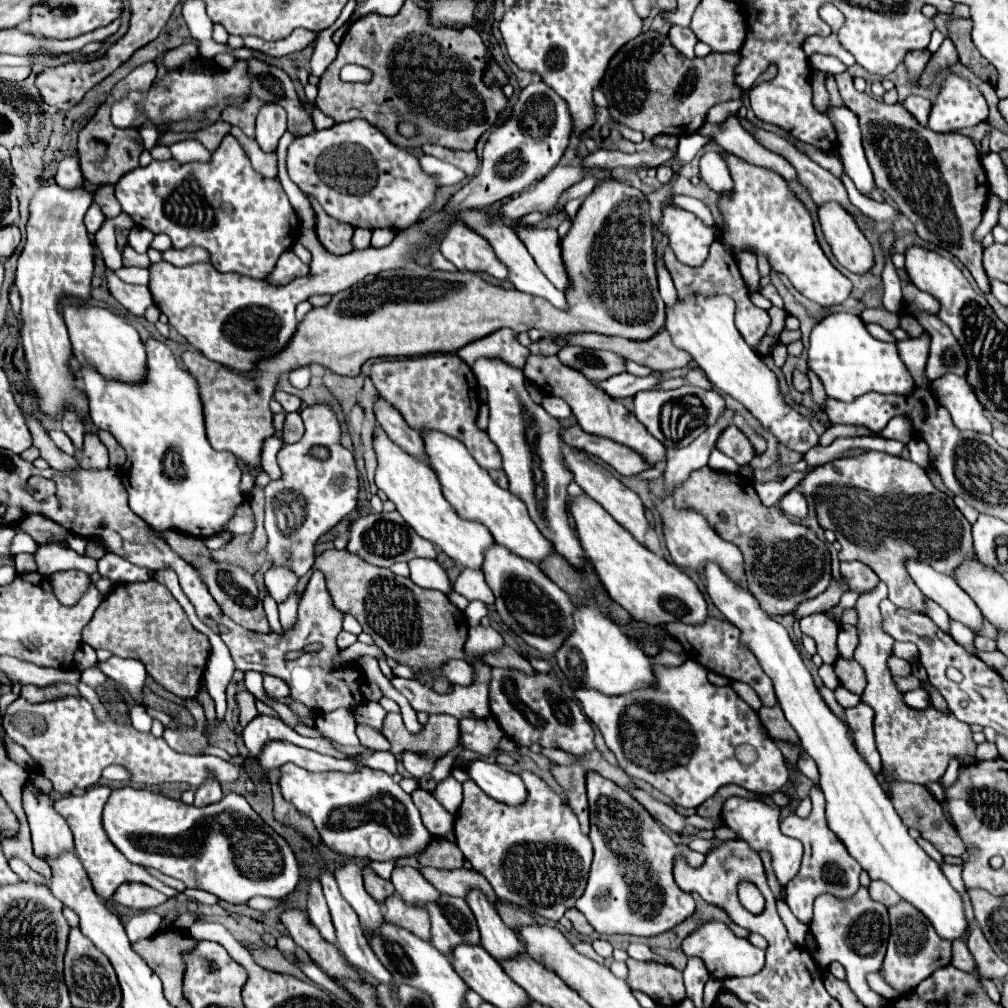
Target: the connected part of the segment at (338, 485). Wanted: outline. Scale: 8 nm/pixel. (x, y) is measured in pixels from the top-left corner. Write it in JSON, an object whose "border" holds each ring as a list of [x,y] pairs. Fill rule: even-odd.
{"border":[[[313,404],[301,410],[305,424],[305,434],[297,444],[283,446],[277,454],[281,468],[281,478],[271,480],[265,486],[265,530],[269,536],[267,552],[277,564],[291,566],[297,576],[303,576],[313,566],[313,546],[317,538],[329,532],[343,516],[347,516],[357,506],[359,496],[359,476],[355,468],[353,452],[341,446],[341,426],[337,414],[329,404]],[[323,444],[331,450],[327,460],[317,460],[309,456],[309,448]]]}

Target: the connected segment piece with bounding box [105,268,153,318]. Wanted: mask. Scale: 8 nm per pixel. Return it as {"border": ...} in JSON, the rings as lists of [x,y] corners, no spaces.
{"border":[[[105,268],[105,278],[107,278],[107,286],[113,294],[113,298],[127,308],[133,316],[143,316],[145,310],[153,304],[151,292],[147,286],[135,286],[135,284],[125,284],[123,280],[117,278],[117,274],[109,268]]]}

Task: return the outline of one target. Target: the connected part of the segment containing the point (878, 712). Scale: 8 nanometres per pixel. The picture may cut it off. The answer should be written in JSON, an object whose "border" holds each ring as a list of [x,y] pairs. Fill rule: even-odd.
{"border":[[[879,582],[875,590],[859,596],[855,604],[857,634],[859,634],[855,660],[865,668],[869,680],[861,700],[875,710],[875,742],[881,754],[883,774],[891,782],[923,780],[923,784],[929,784],[945,774],[951,760],[961,760],[963,756],[975,756],[977,742],[973,740],[971,726],[957,720],[953,712],[941,712],[935,706],[929,706],[925,710],[915,710],[903,702],[903,692],[899,692],[887,670],[887,658],[891,654],[895,640],[887,636],[887,632],[883,632],[883,620],[879,612],[879,604],[883,598],[887,598],[887,586]]]}

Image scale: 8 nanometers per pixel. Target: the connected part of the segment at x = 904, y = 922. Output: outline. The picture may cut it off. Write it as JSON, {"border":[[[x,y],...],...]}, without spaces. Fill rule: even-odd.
{"border":[[[899,902],[897,906],[889,908],[889,918],[891,936],[879,974],[891,988],[895,988],[899,994],[905,994],[911,992],[921,980],[929,978],[937,968],[943,968],[951,962],[951,942],[939,938],[929,920],[907,902]]]}

